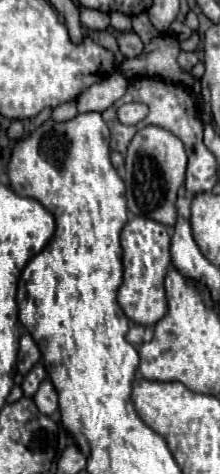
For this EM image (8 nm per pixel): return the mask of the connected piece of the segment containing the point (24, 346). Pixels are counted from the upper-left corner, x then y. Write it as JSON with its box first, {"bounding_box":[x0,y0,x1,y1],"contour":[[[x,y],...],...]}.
{"bounding_box":[17,334,41,376],"contour":[[[23,334],[21,344],[19,344],[19,360],[17,360],[19,374],[25,376],[39,360],[41,360],[41,352],[39,352],[37,344],[33,342],[33,338],[29,334]]]}

